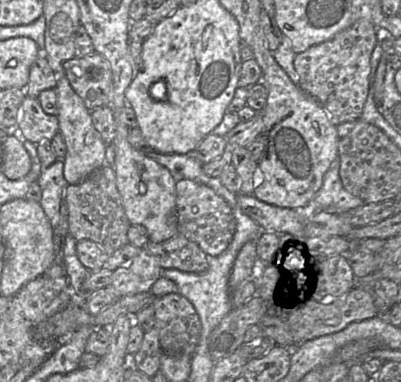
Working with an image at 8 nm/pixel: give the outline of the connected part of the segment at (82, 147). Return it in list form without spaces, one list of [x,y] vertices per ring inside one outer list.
[[[58,75],[56,92],[59,132],[61,132],[66,144],[63,175],[68,184],[74,185],[106,164],[106,144],[93,126],[91,111],[86,108],[83,100],[73,90],[66,75]]]

